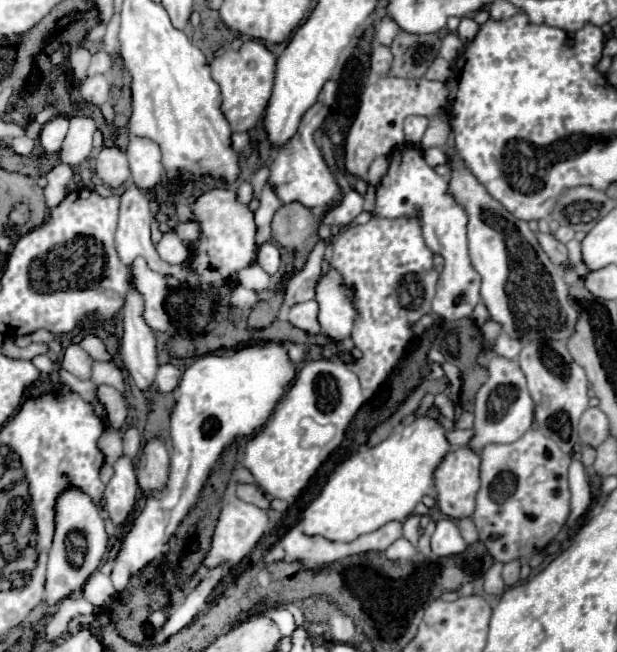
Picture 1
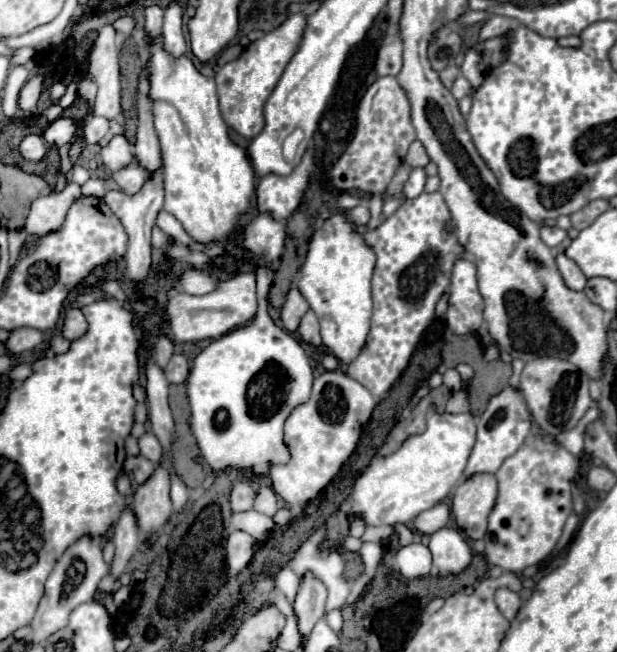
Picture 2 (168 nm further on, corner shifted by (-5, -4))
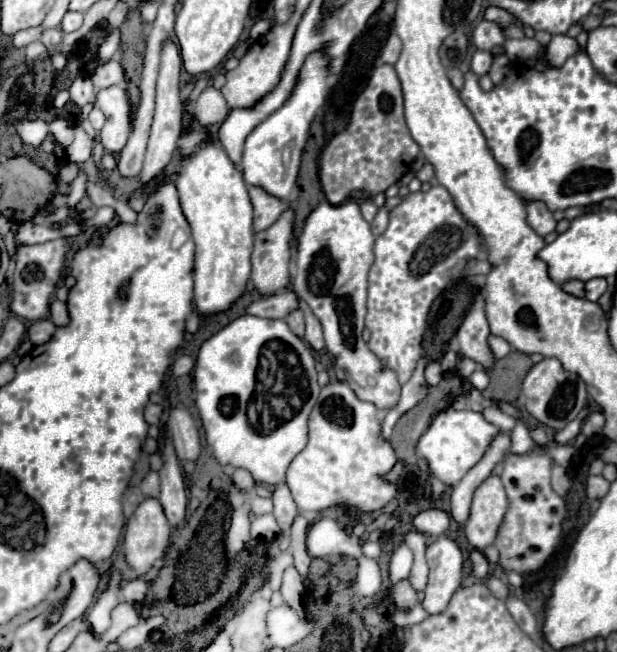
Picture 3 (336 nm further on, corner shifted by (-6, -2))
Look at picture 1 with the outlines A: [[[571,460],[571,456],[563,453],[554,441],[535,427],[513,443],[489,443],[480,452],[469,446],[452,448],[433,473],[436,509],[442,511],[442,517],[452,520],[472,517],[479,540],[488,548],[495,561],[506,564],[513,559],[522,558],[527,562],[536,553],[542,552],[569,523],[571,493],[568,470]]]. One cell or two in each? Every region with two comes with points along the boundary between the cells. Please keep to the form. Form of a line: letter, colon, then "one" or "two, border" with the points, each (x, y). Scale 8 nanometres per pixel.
A: two, border (479, 452), (478, 476), (480, 483), (475, 492), (474, 508), (471, 516)

